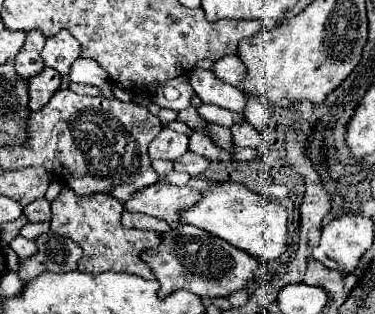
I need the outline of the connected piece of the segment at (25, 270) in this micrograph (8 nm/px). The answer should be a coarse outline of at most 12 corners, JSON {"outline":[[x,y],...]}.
{"outline":[[58,234],[36,238],[38,266],[18,260],[22,282],[50,272],[76,270],[82,248]]}

